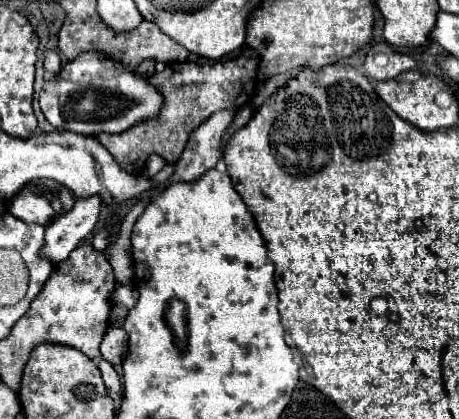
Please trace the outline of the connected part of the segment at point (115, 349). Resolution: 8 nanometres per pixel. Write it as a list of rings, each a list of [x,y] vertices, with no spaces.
[[[110,328],[102,340],[102,346],[100,346],[100,352],[102,352],[102,358],[108,360],[110,364],[118,366],[124,356],[126,356],[126,332],[122,328]]]

